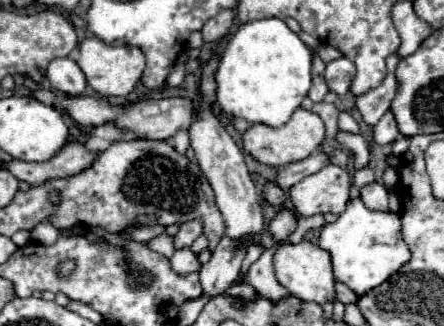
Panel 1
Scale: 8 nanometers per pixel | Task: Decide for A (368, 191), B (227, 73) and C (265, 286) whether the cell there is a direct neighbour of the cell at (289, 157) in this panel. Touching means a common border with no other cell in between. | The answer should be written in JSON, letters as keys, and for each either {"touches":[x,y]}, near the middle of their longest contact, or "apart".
{"A":"apart","B":{"touches":[279,125]},"C":"apart"}

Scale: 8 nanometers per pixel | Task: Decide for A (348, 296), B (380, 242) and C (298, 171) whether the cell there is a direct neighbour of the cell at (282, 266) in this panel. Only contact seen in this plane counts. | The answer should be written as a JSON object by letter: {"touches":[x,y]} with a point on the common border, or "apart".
{"A":{"touches":[334,289]},"B":{"touches":[330,259]},"C":"apart"}

